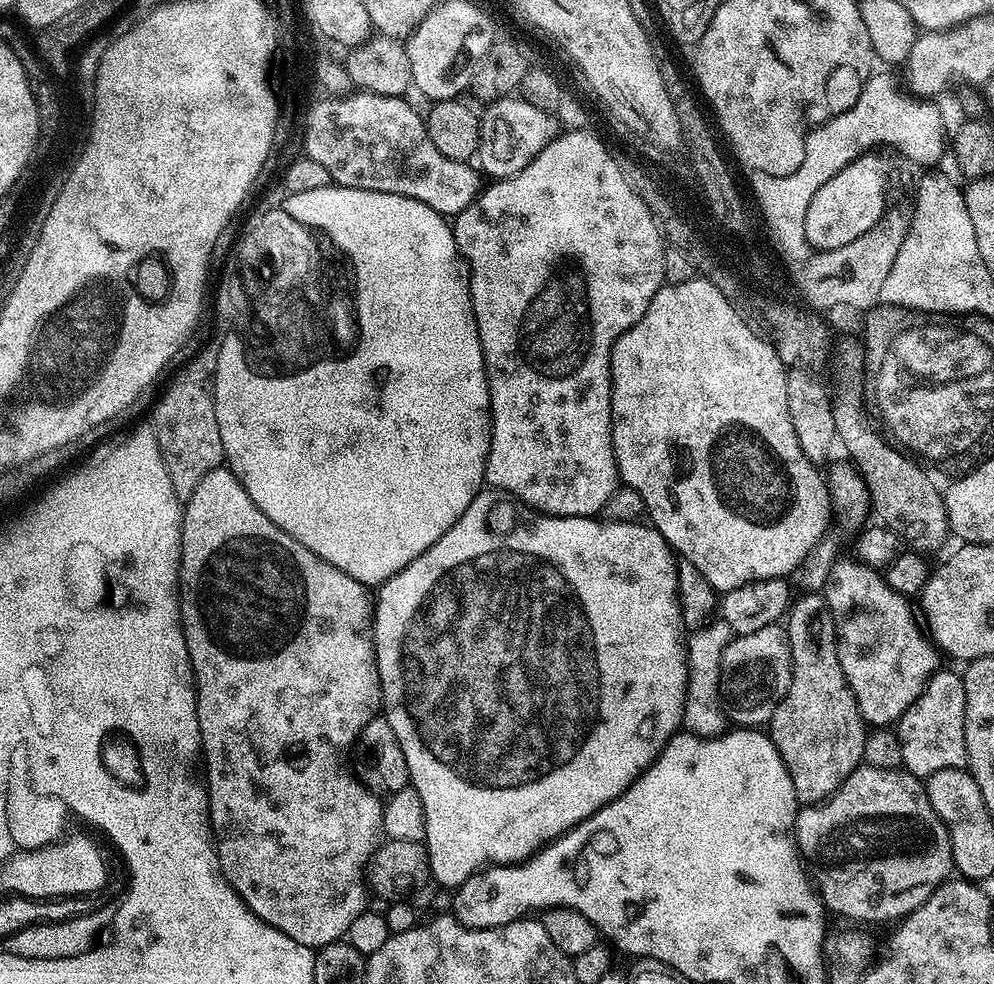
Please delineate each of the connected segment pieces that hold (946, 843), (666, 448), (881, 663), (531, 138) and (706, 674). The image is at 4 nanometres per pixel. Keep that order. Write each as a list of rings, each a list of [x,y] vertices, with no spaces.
[[[861,766],[853,770],[846,778],[846,782],[842,782],[839,790],[832,793],[823,803],[809,804],[797,811],[794,839],[801,861],[806,865],[807,871],[814,881],[820,903],[824,905],[829,913],[837,912],[838,915],[845,916],[848,920],[899,921],[911,914],[918,906],[922,906],[922,902],[926,902],[926,898],[930,898],[930,894],[934,894],[936,887],[943,884],[954,872],[952,851],[950,850],[950,834],[946,830],[942,818],[938,818],[938,814],[934,814],[934,806],[930,806],[930,798],[924,789],[924,780],[918,776],[911,776],[909,772],[897,768],[886,771],[881,768]]]
[[[693,278],[681,284],[665,283],[654,294],[654,298],[650,302],[646,314],[642,314],[640,321],[630,330],[626,330],[626,334],[622,334],[614,342],[614,350],[612,351],[612,449],[614,450],[614,458],[616,459],[616,469],[620,471],[621,481],[627,487],[638,490],[638,494],[642,494],[644,511],[647,519],[650,521],[651,527],[662,534],[662,538],[668,544],[669,548],[672,549],[673,553],[681,560],[694,562],[694,566],[698,566],[698,571],[706,577],[706,582],[710,582],[710,586],[720,594],[734,590],[743,584],[749,584],[751,580],[779,580],[781,578],[788,578],[802,560],[806,558],[810,550],[814,549],[815,544],[821,538],[825,537],[825,534],[829,531],[827,530],[828,522],[831,518],[834,518],[834,505],[832,503],[832,497],[828,495],[828,486],[825,477],[815,465],[807,460],[802,452],[802,448],[799,446],[798,437],[796,437],[794,432],[794,426],[791,425],[790,409],[787,405],[787,390],[784,389],[784,381],[786,380],[785,364],[780,360],[779,354],[772,348],[772,345],[752,332],[750,326],[742,320],[734,306],[723,296],[722,291],[718,290],[717,286],[712,285],[711,282],[703,278]]]
[[[851,563],[834,565],[822,595],[836,623],[838,662],[842,662],[842,674],[846,674],[865,725],[888,728],[920,697],[929,678],[941,667],[941,657],[922,631],[914,608],[912,613],[909,597],[895,592],[877,569]]]
[[[515,95],[493,100],[480,116],[480,151],[478,168],[485,177],[503,178],[518,174],[558,135],[553,113],[538,110],[530,102]]]
[[[713,618],[700,628],[687,633],[688,681],[683,727],[693,736],[723,736],[726,731],[724,708],[720,705],[720,667],[722,650],[726,650],[733,635],[730,626],[723,618]]]

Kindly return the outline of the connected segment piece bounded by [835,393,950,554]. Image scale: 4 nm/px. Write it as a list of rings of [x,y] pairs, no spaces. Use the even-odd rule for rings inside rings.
[[[845,393],[845,397],[837,401],[835,422],[839,424],[839,436],[847,440],[848,447],[855,452],[856,459],[867,472],[877,501],[875,515],[880,519],[879,523],[895,532],[911,551],[921,554],[936,552],[950,540],[948,515],[941,489],[936,489],[937,481],[925,479],[917,472],[916,466],[904,463],[868,432],[860,417],[860,396],[859,393]]]

